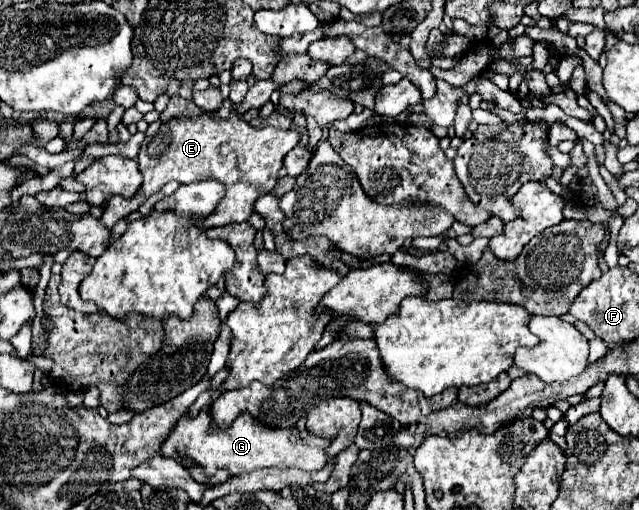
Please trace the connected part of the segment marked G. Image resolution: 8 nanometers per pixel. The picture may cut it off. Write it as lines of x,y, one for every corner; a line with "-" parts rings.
202,410
196,418
182,416
178,424
174,426
172,434
162,446
162,456
168,458
182,458
188,456
194,462
202,464
206,468
206,474
214,474
218,468
230,470
230,474
240,474
240,472
252,472
258,468
288,468
296,466
302,470
320,470
330,458
324,454
326,444
330,440
322,440
306,430
296,430
296,428
266,428
258,424
250,414
240,414
230,428
216,430
210,434
210,410

